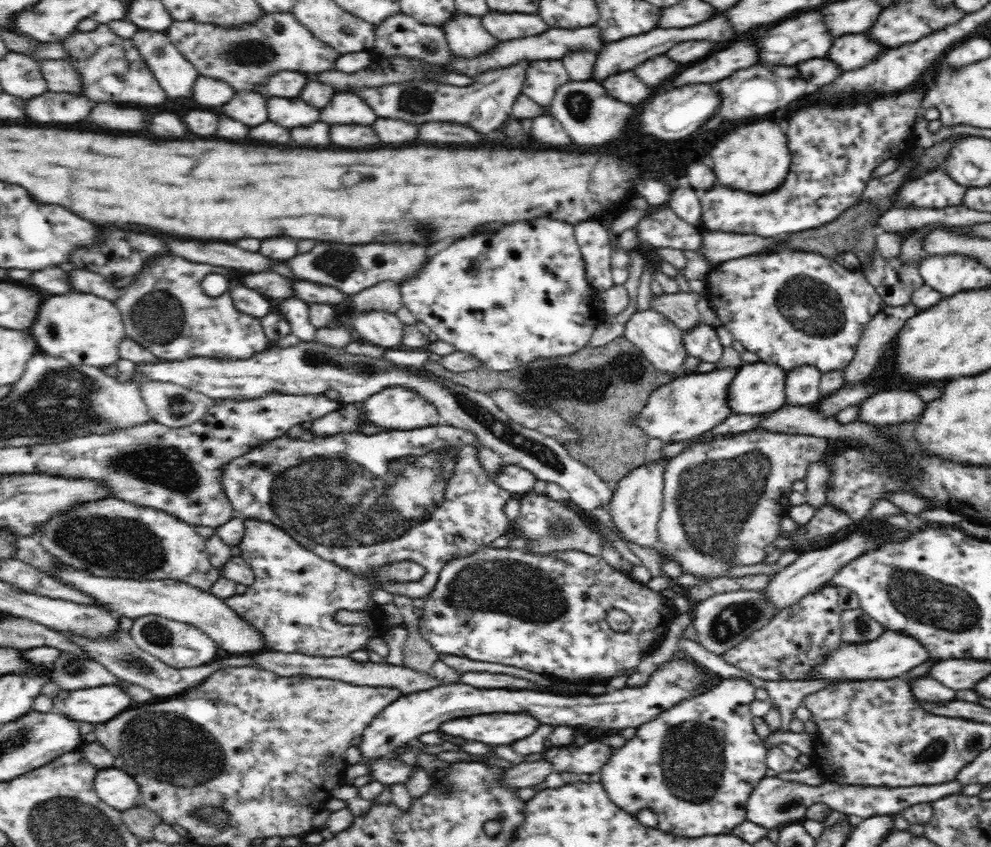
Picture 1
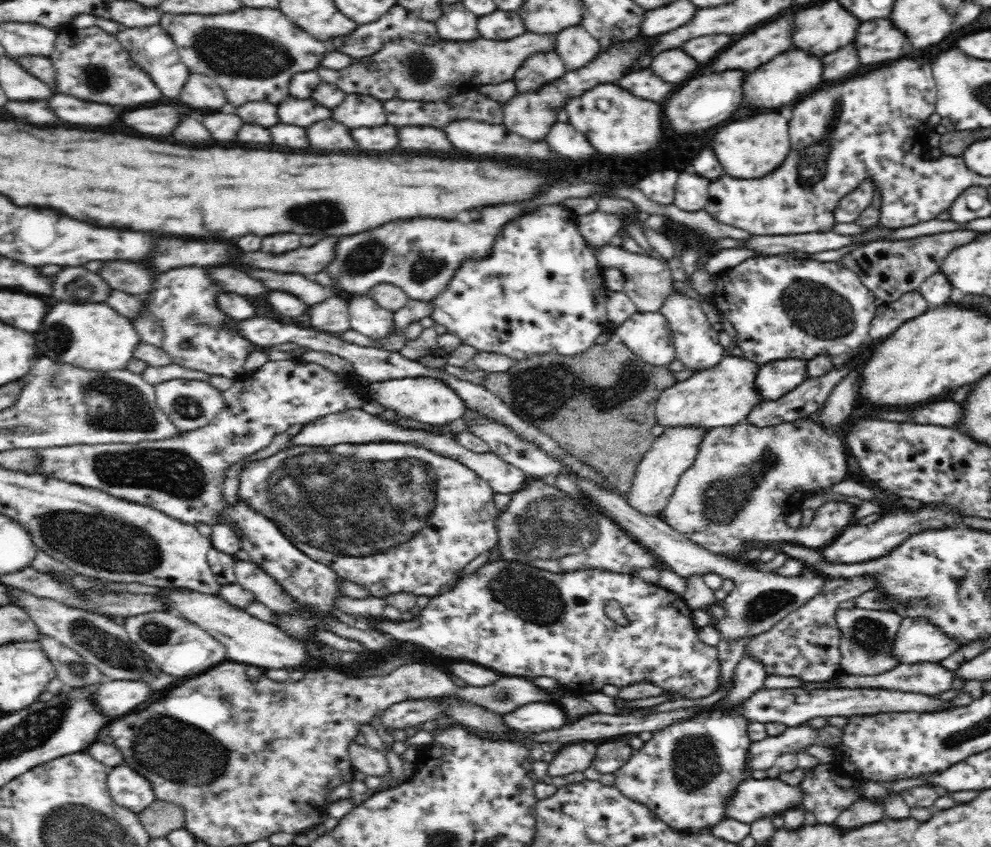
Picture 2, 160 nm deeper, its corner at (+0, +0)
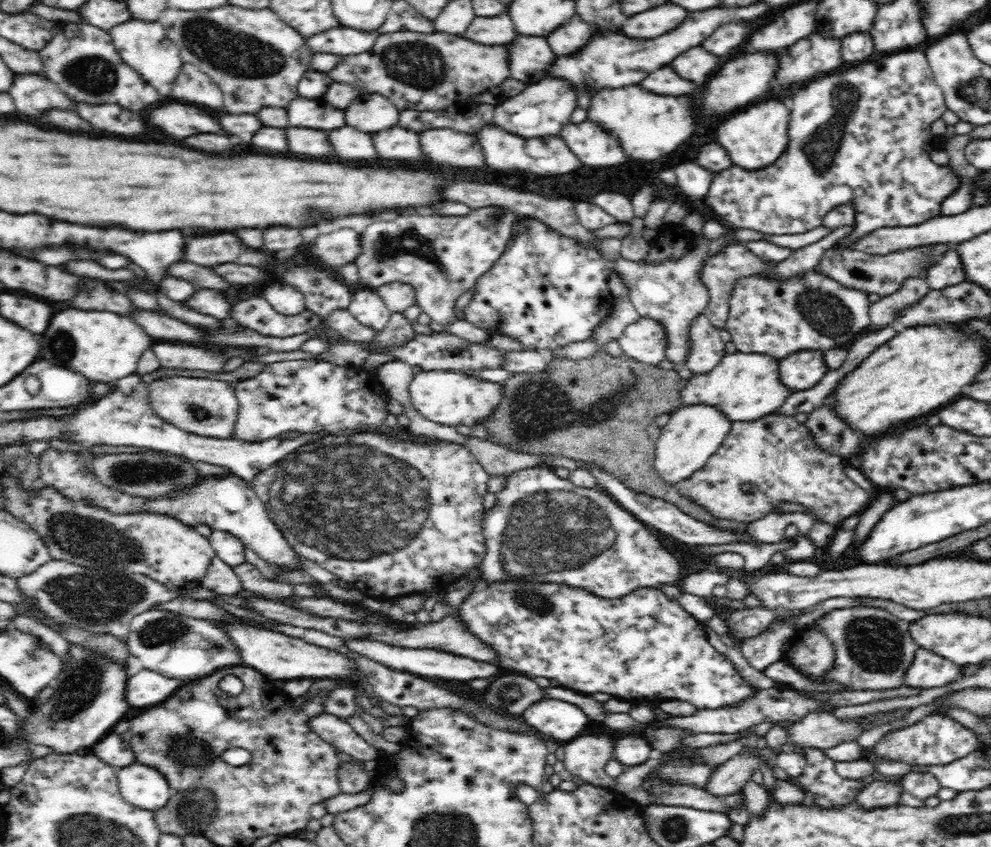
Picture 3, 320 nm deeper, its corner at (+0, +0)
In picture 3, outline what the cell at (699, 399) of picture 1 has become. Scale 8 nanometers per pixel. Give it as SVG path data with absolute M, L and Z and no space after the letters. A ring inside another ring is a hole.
M742 353L725 355L722 361L706 374L695 374L687 380L681 392L681 401L688 404L717 406L735 422L749 422L776 413L786 402L792 390L779 377L780 360L766 354Z

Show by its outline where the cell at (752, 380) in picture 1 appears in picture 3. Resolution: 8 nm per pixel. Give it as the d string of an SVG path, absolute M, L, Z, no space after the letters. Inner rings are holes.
M799 351L780 359L779 377L782 384L792 390L803 391L816 386L828 371L824 351Z

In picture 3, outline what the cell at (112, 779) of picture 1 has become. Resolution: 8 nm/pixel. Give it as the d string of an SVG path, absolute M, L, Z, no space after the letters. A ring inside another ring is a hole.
M138 762L117 770L120 794L140 809L156 811L164 808L172 798L173 790L166 776L158 769Z

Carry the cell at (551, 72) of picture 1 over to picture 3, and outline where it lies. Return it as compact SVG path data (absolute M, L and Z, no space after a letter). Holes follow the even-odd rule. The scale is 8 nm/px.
M520 36L508 44L510 50L510 78L527 85L540 82L544 72L554 64L556 54L550 50L546 38Z

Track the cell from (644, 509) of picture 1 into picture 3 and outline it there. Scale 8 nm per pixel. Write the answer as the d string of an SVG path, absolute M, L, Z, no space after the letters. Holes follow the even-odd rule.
M688 404L670 414L669 422L662 428L655 442L654 466L668 484L678 484L700 470L732 430L734 420L728 418L717 406Z

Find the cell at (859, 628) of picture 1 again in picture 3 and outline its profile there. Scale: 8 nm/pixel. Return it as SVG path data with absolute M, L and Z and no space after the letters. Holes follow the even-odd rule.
M863 605L848 608L837 608L822 616L813 626L818 633L822 631L824 637L828 638L828 642L834 647L834 664L830 670L820 678L820 676L812 676L801 670L801 666L790 664L798 673L802 673L810 683L820 685L821 681L828 683L838 683L842 685L842 690L892 690L892 688L900 688L904 685L906 671L910 668L914 660L916 651L920 646L911 637L909 620L902 620L894 614L890 614L887 610L876 607L865 607Z

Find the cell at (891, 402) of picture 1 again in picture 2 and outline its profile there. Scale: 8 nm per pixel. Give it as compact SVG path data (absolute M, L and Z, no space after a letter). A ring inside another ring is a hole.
M934 402L912 410L910 416L917 424L958 428L958 422L964 418L964 406L958 402Z

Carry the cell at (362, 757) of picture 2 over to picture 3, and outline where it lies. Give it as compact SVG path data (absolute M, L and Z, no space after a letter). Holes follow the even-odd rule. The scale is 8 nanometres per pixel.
M320 712L306 720L306 725L322 740L335 746L337 750L346 752L355 760L362 763L367 760L376 760L378 750L368 744L362 736L358 735L350 724L333 714Z

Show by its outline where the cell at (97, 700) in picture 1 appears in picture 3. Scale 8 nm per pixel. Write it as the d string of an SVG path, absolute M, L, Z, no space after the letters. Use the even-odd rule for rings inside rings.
M143 669L138 674L128 677L125 695L132 708L134 706L151 708L176 694L180 686L184 686L184 682L168 678L153 670Z

